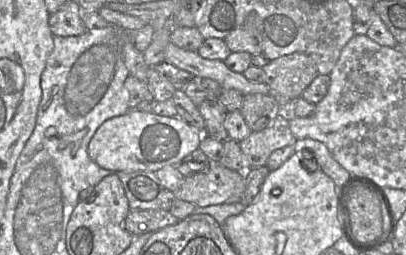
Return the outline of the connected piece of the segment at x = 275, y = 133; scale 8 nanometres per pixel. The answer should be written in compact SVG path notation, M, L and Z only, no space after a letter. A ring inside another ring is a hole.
M277 116L269 127L251 132L239 142L239 146L251 167L261 167L266 166L269 156L275 150L293 146L296 140L290 130L288 116Z

